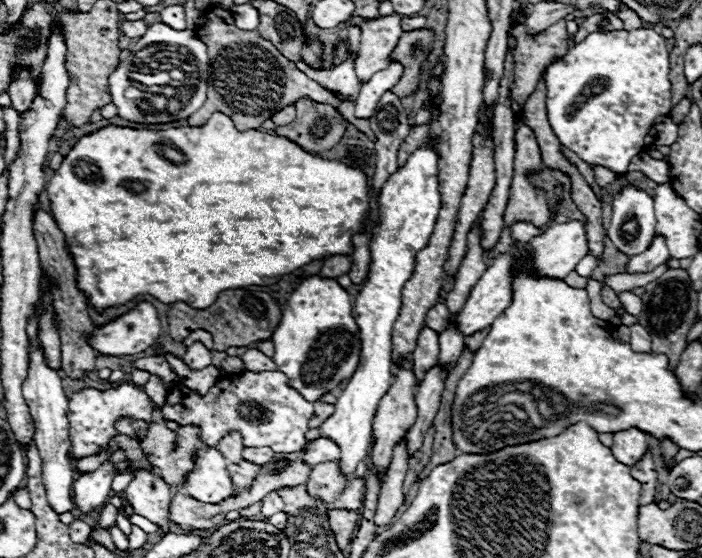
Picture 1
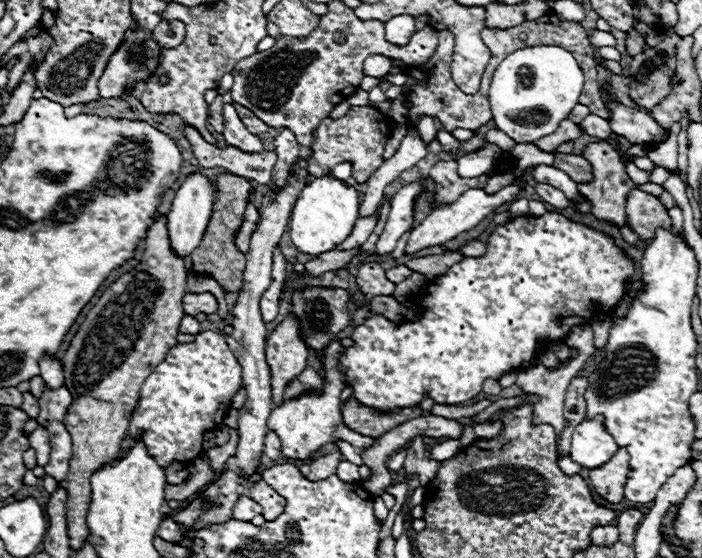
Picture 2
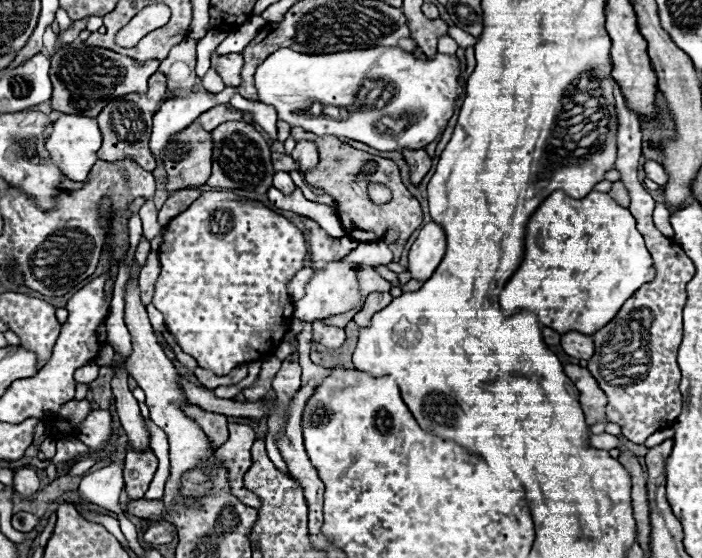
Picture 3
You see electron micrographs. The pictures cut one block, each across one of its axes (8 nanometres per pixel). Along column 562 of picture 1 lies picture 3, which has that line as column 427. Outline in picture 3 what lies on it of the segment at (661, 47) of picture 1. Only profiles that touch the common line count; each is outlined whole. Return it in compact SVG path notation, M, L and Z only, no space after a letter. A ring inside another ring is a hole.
M376 46L362 50L346 50L334 54L300 54L290 48L280 48L272 56L268 56L254 74L254 84L260 96L260 102L270 104L278 112L278 120L288 122L290 126L302 126L308 132L318 136L346 136L358 142L364 142L382 152L402 152L404 148L424 148L438 140L448 126L448 120L454 114L456 100L464 92L464 68L458 56L434 54L434 58L420 60L414 52L406 52L402 48ZM364 80L386 80L394 86L394 96L380 110L358 112L356 94L362 88ZM314 102L322 106L338 106L348 112L356 112L356 122L346 120L330 120L308 114ZM384 118L410 118L410 126L398 134L380 134L374 124Z

